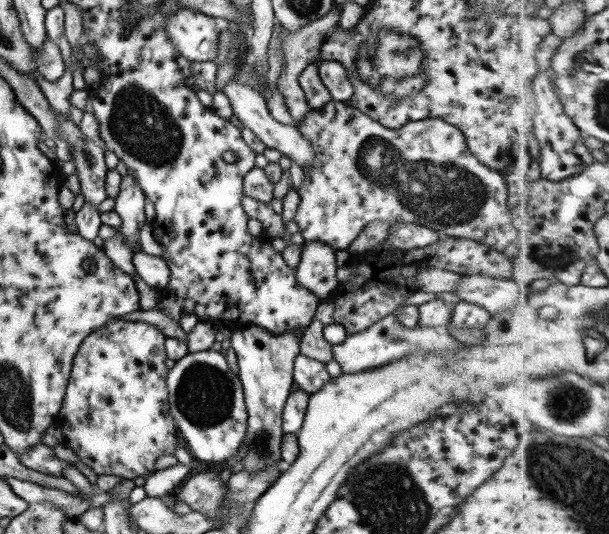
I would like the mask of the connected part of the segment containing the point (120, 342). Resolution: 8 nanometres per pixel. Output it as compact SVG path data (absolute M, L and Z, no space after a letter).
M111 320L83 340L75 354L66 393L57 414L64 443L93 469L95 474L113 474L123 479L147 478L155 472L155 462L163 454L175 454L179 444L177 424L170 411L166 385L166 334L145 321Z

